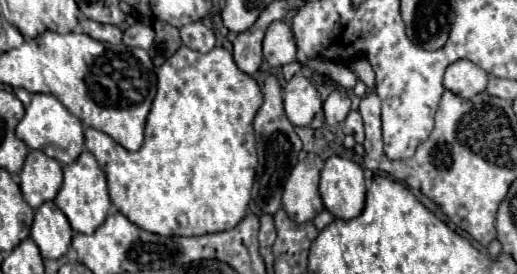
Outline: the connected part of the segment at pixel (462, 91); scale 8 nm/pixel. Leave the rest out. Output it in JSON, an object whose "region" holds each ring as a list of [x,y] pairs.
{"region":[[[458,60],[450,64],[444,74],[444,88],[462,98],[472,98],[484,92],[486,84],[488,84],[486,72],[480,66],[472,64],[470,60]]]}

